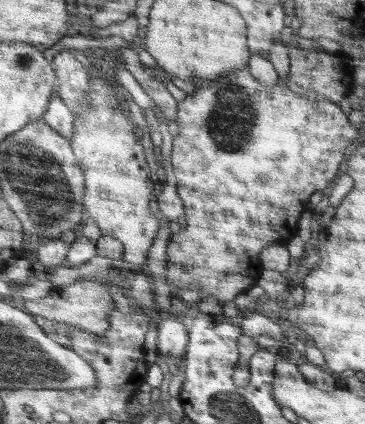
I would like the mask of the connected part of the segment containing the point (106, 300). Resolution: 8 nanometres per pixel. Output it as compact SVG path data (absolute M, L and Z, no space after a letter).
M111 270L111 274L99 281L77 280L65 287L58 286L43 299L27 299L27 302L25 300L25 311L34 317L39 315L51 321L73 325L87 333L106 335L106 331L110 329L110 313L116 309L107 284L118 285L122 281L121 273L118 270Z

